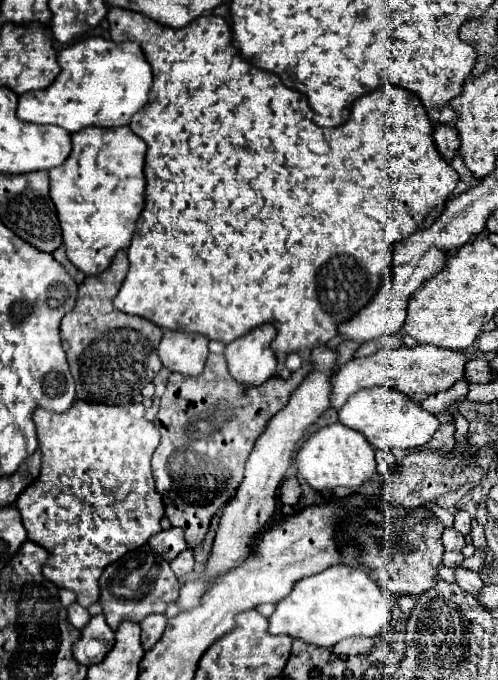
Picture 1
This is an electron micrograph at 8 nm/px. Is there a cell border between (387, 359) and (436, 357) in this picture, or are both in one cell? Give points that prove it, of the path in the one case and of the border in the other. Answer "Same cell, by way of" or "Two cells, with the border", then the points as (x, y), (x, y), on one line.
Same cell, by way of (412, 358)

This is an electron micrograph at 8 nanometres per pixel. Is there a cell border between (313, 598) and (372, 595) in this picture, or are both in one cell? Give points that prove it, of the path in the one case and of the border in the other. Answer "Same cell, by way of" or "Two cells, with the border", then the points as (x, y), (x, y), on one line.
Same cell, by way of (342, 591)

